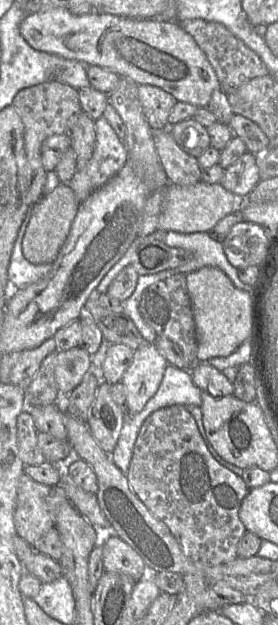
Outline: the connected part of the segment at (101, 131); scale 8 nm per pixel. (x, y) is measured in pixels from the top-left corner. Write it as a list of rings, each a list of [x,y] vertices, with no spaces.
[[[104,116],[94,120],[95,148],[87,164],[67,183],[79,202],[112,179],[128,162],[128,150]]]

